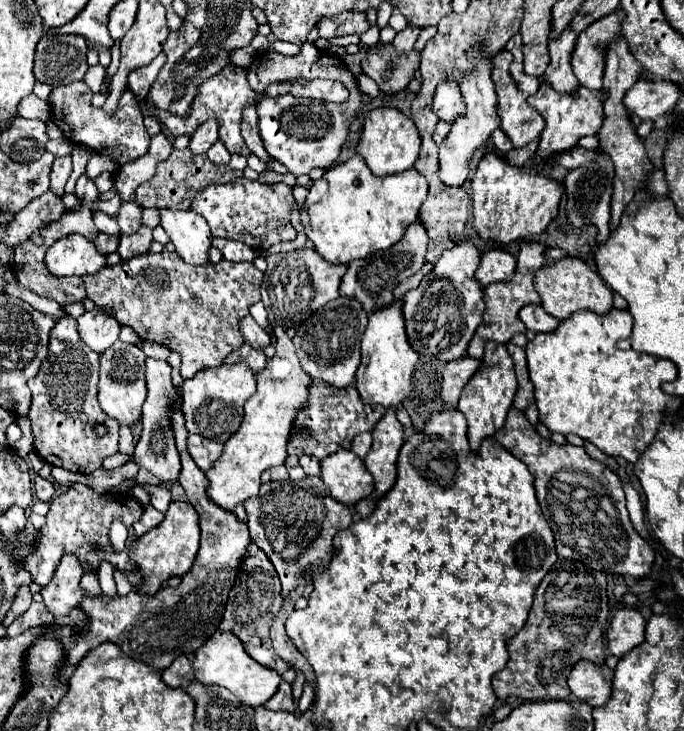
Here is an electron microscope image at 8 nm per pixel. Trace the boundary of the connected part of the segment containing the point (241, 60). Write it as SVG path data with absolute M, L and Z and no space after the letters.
M253 47L235 49L235 51L231 53L231 63L235 63L235 65L241 65L241 67L245 67L245 69L247 69L247 65L251 65L253 57L255 57L255 51L253 51Z

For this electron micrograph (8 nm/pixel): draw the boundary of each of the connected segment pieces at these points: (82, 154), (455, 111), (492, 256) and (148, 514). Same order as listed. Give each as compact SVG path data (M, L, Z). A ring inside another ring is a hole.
M75 145L73 151L71 151L71 155L73 155L73 173L71 173L71 177L69 177L67 185L65 185L65 191L67 191L67 193L71 193L71 191L75 189L75 181L77 181L81 175L85 175L87 163L89 163L89 159L95 155L95 151L93 151L93 149L87 149L87 147L83 147L83 145Z
M443 81L437 85L433 111L439 115L441 121L447 121L447 123L453 123L455 117L463 113L463 97L455 81Z
M489 249L481 255L481 265L475 271L475 279L479 279L479 283L483 287L491 285L491 283L499 283L499 281L507 281L511 279L511 275L515 273L515 257L503 249Z
M147 505L145 509L143 509L143 515L141 515L141 519L133 525L135 527L135 533L137 533L137 537L141 537L141 535L145 535L147 531L151 531L151 529L155 529L159 523L163 521L163 513L161 511L157 511L155 507L151 507L151 505Z

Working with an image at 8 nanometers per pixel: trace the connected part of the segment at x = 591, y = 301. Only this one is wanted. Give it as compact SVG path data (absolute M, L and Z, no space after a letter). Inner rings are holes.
M571 255L543 265L535 273L535 289L541 297L541 305L545 307L545 311L559 319L567 319L571 313L579 309L607 313L613 307L613 291L605 285L605 281L583 259L577 259Z

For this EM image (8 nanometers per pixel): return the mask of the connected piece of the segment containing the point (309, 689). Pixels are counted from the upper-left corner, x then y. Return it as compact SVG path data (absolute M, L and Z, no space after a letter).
M305 682L303 693L299 698L298 707L301 713L305 712L314 701L316 695L316 690L313 685L310 683Z

